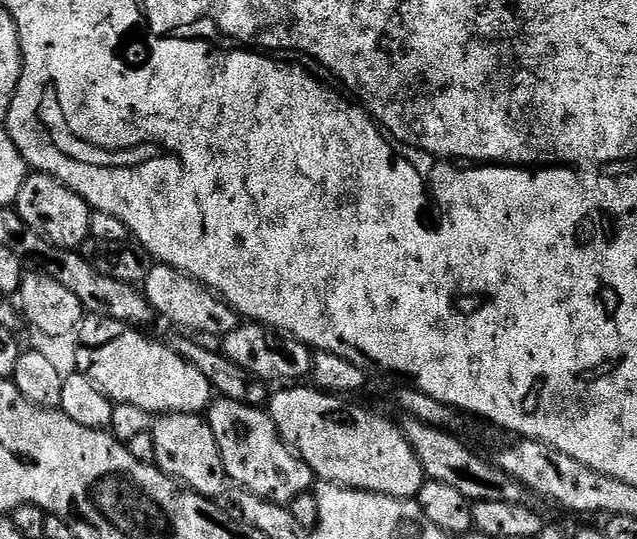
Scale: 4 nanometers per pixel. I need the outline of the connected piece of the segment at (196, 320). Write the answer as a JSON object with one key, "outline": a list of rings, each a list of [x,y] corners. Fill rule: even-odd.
{"outline":[[[153,264],[150,275],[142,282],[142,288],[152,308],[161,318],[166,317],[170,321],[177,321],[178,324],[193,329],[193,331],[188,330],[193,334],[217,333],[217,335],[223,335],[234,331],[242,324],[240,314],[223,297],[213,293],[201,281],[179,273],[177,269],[172,269],[169,265]]]}

